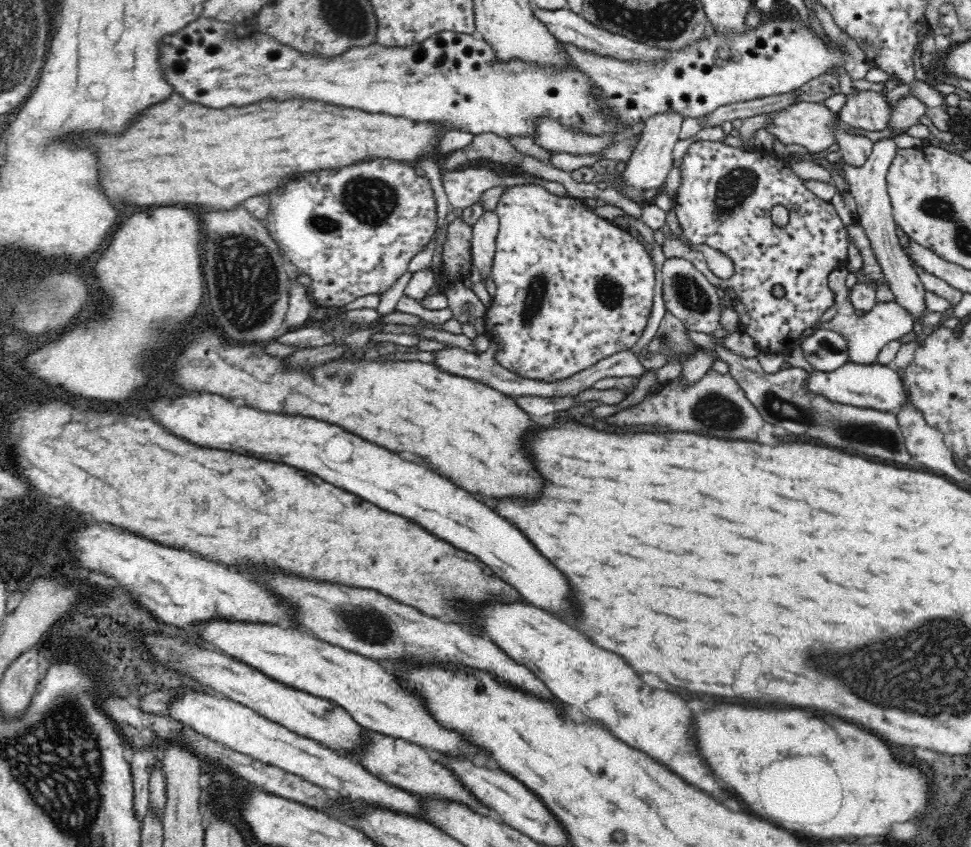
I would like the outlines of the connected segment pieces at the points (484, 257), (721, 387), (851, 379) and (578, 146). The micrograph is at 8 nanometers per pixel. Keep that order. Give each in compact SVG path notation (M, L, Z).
M484 212L472 229L472 258L481 276L491 274L492 258L496 234L498 234L498 215L492 212Z
M710 369L698 382L687 387L670 382L655 395L646 395L644 399L631 408L626 408L610 418L608 424L616 426L664 426L676 432L698 432L728 440L758 440L758 430L765 421L758 409L746 398L742 387L730 374L720 374Z
M848 360L846 364L842 364L842 366L836 368L836 370L830 370L830 372L812 368L811 371L806 373L808 373L806 380L804 380L804 389L806 389L806 393L820 395L832 402L836 401L836 403L860 408L872 408L882 412L896 412L896 410L906 402L906 393L904 393L904 385L902 385L904 382L902 382L900 375L898 375L892 365L879 364L876 362L874 362L874 364L860 364L859 362Z
M550 117L540 119L537 124L535 143L538 146L552 152L568 152L568 154L592 154L600 152L610 144L617 144L621 138L610 137L610 135L592 136L586 133L574 133L572 129L566 129L556 119Z

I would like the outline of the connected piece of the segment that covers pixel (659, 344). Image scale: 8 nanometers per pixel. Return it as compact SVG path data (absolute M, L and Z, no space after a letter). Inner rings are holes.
M666 312L654 337L646 344L644 352L664 355L668 358L666 364L682 364L683 358L691 359L701 349L686 332L687 329L682 321L670 312Z

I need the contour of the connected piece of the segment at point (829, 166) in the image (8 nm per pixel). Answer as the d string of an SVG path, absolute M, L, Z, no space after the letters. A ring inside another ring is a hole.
M880 139L873 144L872 152L862 166L853 167L851 164L845 163L842 168L835 166L835 163L828 161L826 157L815 157L815 153L812 154L812 152L790 152L775 155L784 158L789 164L808 159L812 163L818 163L818 165L822 166L822 169L830 171L832 175L838 173L848 183L849 194L853 197L853 202L857 204L858 221L870 239L875 257L882 267L887 284L890 285L890 290L896 296L896 303L902 305L914 317L914 321L922 323L924 316L930 311L927 310L924 303L925 287L915 267L912 266L910 259L906 256L906 252L900 247L895 229L897 222L893 217L891 198L887 191L886 174L890 164L892 164L892 160L894 160L894 156L896 156L896 150L896 144L892 139Z

